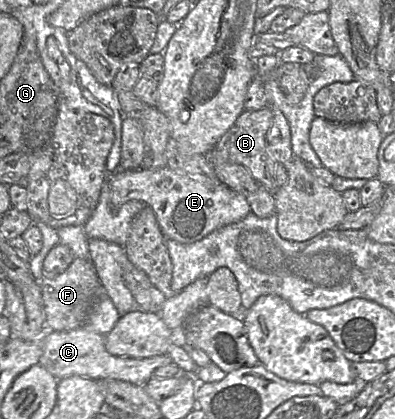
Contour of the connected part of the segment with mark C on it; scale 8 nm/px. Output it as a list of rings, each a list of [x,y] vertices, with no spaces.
[[[84,328],[66,331],[48,330],[42,336],[43,353],[39,364],[58,381],[69,376],[83,376],[94,380],[119,380],[135,385],[143,385],[153,372],[168,365],[172,360],[167,355],[148,358],[115,356],[105,348],[105,335]]]

